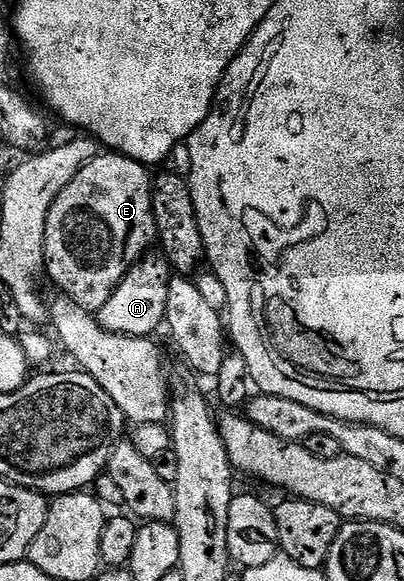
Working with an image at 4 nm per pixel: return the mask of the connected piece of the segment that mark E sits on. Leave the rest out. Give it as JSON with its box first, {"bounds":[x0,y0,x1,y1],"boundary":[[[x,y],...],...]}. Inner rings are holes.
{"bounds":[45,153,155,313],"boundary":[[[99,153],[68,181],[48,213],[45,274],[50,274],[65,298],[91,313],[97,313],[112,297],[122,278],[155,242],[152,175],[146,171],[126,155]]]}

